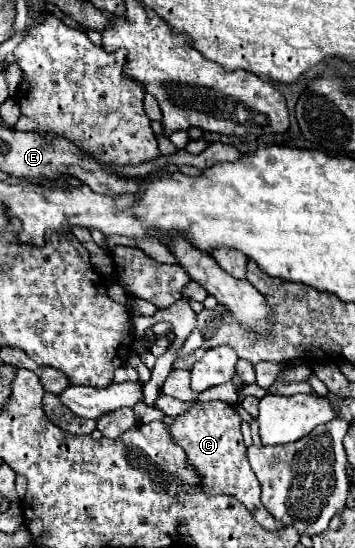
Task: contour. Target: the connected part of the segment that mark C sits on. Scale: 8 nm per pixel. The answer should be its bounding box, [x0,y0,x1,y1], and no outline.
[169,400,285,532]

